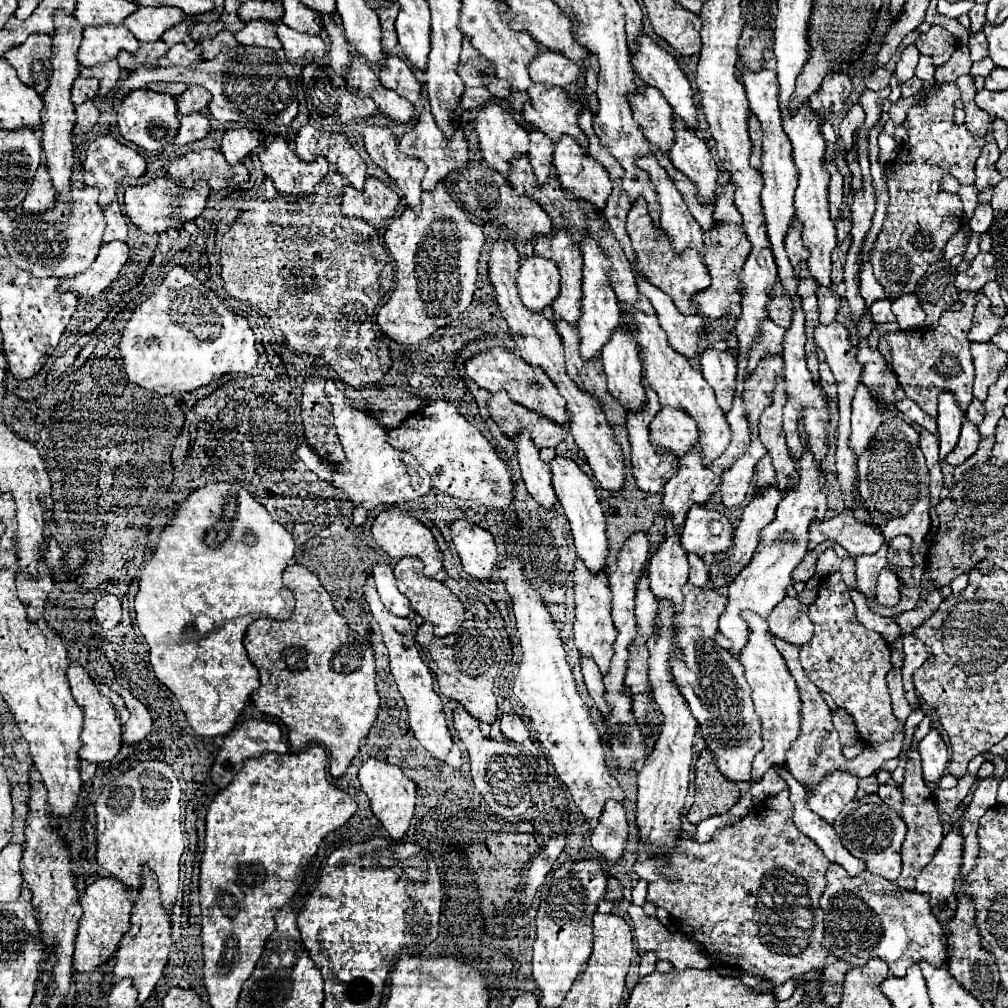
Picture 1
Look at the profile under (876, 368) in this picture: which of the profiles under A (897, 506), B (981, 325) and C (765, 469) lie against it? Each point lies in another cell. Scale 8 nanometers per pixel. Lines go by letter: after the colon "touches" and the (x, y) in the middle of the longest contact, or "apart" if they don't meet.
A: touches (893, 415)
B: apart
C: apart

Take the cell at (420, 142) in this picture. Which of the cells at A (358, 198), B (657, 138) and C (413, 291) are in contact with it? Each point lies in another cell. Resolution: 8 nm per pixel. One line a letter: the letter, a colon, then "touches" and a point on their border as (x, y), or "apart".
A: apart
B: apart
C: touches (434, 188)

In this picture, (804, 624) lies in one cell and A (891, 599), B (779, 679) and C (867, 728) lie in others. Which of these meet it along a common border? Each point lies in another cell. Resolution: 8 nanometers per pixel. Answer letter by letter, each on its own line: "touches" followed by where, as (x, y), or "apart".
A: apart
B: touches (768, 626)
C: touches (812, 623)

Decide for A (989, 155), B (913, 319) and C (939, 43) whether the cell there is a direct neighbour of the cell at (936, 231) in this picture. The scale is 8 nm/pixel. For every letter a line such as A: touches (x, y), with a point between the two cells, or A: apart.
A: touches (976, 161)
B: touches (902, 294)
C: touches (930, 57)

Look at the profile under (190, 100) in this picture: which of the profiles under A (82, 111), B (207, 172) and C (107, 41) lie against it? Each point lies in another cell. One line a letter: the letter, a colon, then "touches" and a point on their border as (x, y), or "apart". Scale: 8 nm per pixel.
A: apart
B: apart
C: apart

